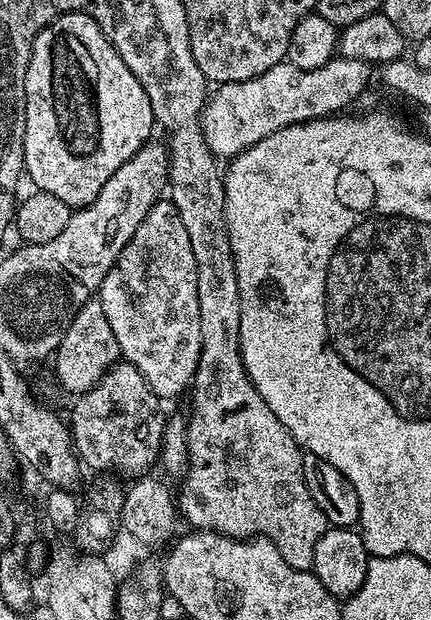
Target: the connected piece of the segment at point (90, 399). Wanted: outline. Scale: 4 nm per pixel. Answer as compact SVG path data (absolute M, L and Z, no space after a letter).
M116 362L108 372L103 375L101 382L97 382L97 386L93 386L89 391L82 393L78 397L79 400L75 404L75 409L72 410L71 416L69 415L69 427L71 430L71 438L75 442L75 451L82 463L87 464L91 468L96 468L94 471L99 474L114 474L120 478L142 478L152 471L151 463L154 465L159 458L159 451L161 450L161 438L163 437L163 426L165 423L165 411L161 405L161 398L157 393L151 389L145 382L145 378L141 378L141 374L137 371L132 364L126 362Z

